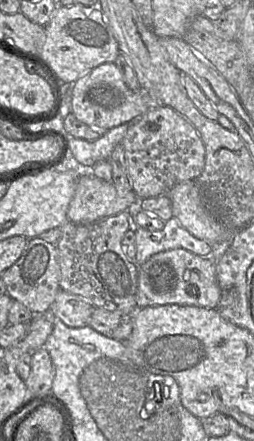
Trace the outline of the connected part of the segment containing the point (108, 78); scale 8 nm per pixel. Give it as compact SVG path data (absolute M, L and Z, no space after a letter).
M103 63L87 75L79 78L71 85L71 111L70 113L79 121L91 127L101 129L112 129L124 123L128 123L134 119L140 119L150 109L156 105L163 105L158 103L146 90L140 88L138 91L131 90L125 83L123 75L114 63Z

